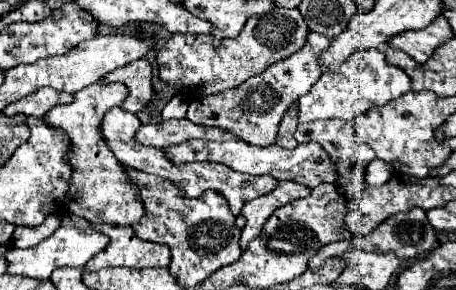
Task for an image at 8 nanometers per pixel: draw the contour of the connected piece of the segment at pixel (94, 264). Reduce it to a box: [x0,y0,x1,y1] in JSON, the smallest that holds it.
[86,223,170,271]

